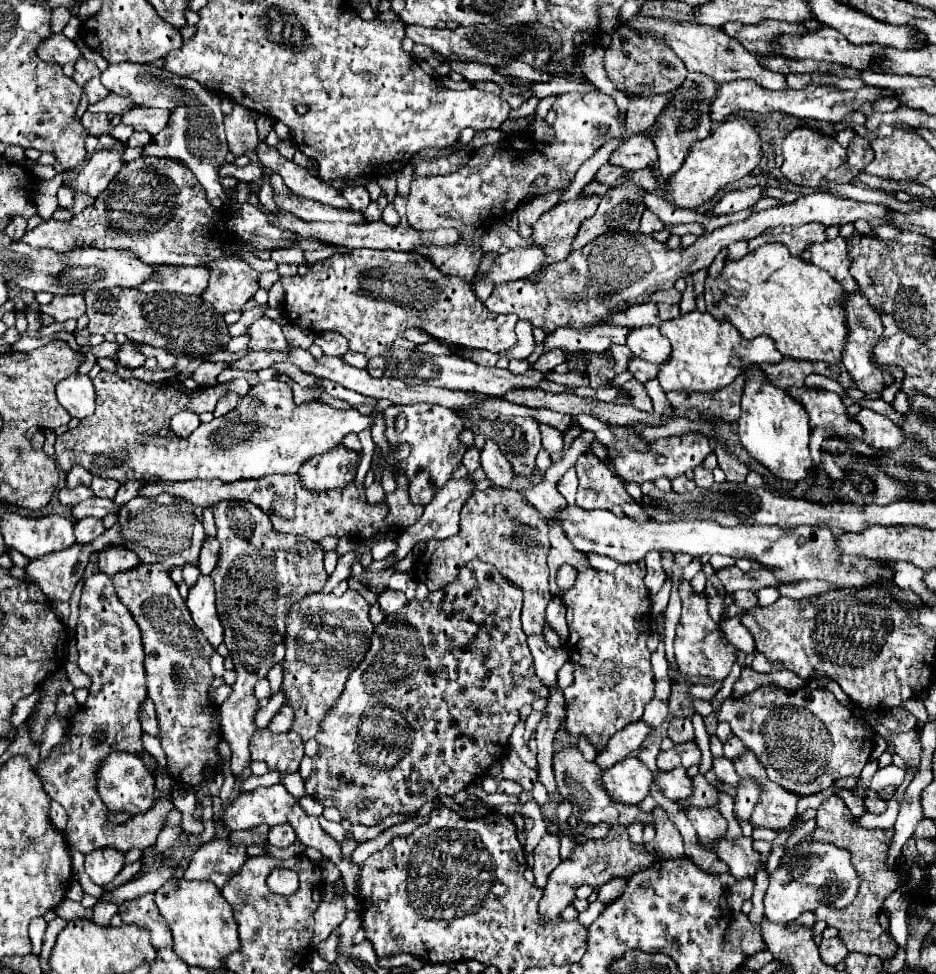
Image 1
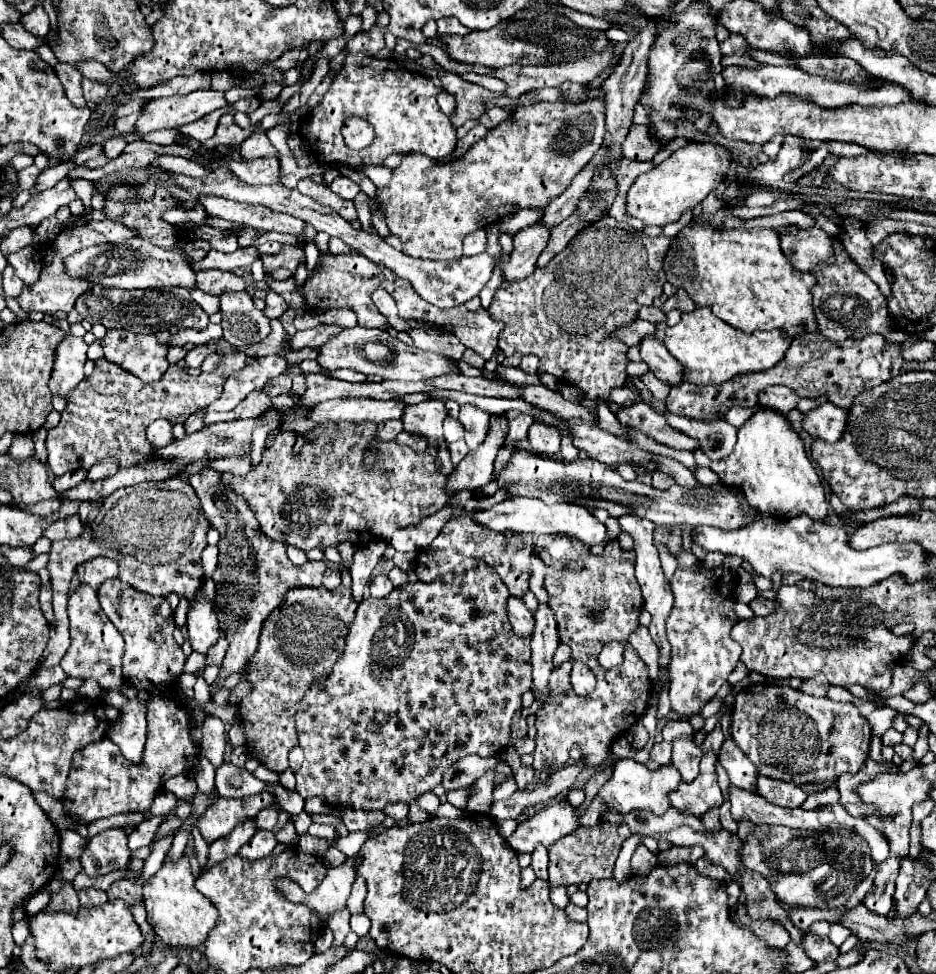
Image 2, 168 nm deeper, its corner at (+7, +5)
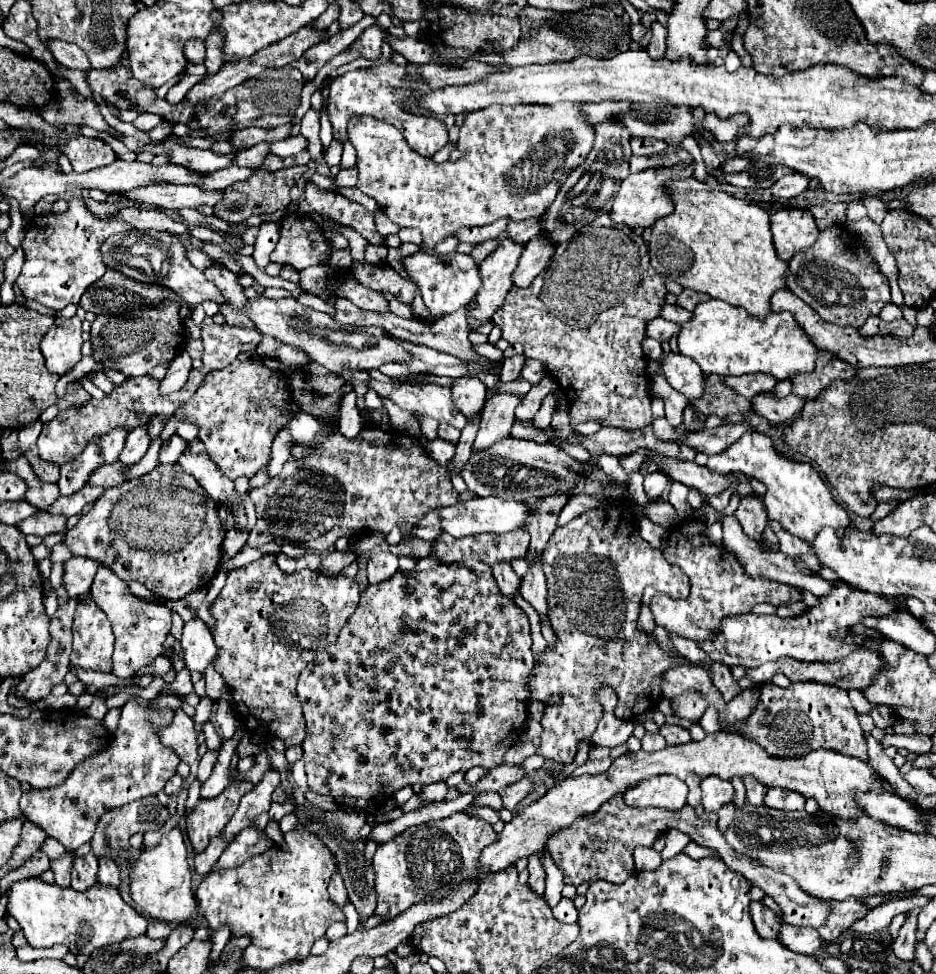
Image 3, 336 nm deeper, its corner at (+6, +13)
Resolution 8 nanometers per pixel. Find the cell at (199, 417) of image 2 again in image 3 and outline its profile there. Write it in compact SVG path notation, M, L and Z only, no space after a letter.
M176 434L163 443L159 453L159 464L172 464L177 462L183 450L187 447L188 442L179 438Z

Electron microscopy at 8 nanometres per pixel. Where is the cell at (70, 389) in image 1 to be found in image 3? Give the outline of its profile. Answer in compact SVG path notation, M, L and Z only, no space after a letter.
M55 316L55 324L41 340L41 352L47 362L47 370L63 376L81 360L81 320L77 316Z

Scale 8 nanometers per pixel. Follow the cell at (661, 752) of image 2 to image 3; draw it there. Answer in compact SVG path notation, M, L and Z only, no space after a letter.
M647 732L643 738L641 738L641 744L643 744L643 750L647 752L657 752L657 750L663 750L667 744L663 740L663 736L657 732L657 734L651 734Z

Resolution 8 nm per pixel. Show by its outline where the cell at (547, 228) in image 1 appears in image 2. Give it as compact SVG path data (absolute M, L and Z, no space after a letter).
M538 220L536 224L522 228L514 236L514 248L512 248L512 258L504 266L504 278L506 280L522 280L530 276L536 270L538 254L546 248L550 238L550 228Z

